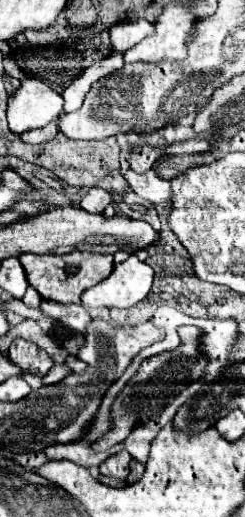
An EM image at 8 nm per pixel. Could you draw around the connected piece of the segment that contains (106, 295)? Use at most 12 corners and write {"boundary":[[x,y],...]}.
{"boundary":[[131,254],[85,290],[91,308],[131,308],[149,294],[153,268]]}

